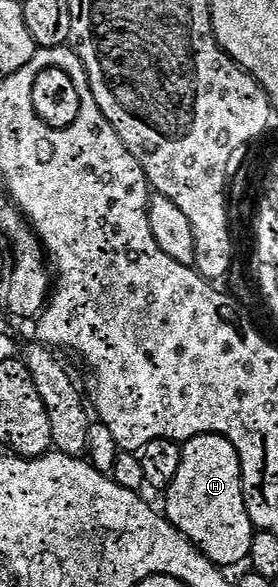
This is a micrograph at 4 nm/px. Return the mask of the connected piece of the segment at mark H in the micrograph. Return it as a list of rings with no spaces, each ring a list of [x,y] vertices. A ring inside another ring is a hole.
[[[198,435],[182,444],[181,469],[165,492],[165,518],[198,547],[206,559],[232,569],[251,554],[256,528],[251,524],[243,496],[243,470],[239,455],[228,439],[220,435]]]

